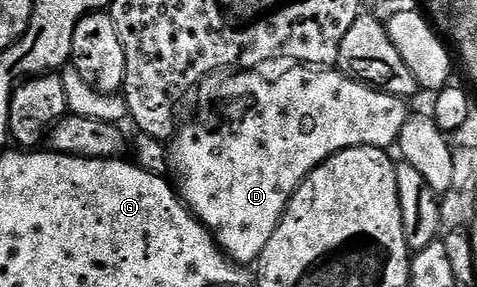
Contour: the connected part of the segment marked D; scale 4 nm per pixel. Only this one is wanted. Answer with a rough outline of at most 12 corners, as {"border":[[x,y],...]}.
{"border":[[337,68],[232,85],[168,149],[176,188],[253,266],[313,169],[389,150],[403,98]]}

